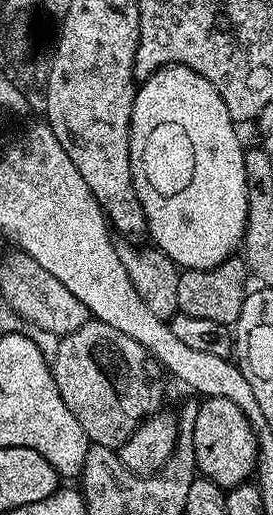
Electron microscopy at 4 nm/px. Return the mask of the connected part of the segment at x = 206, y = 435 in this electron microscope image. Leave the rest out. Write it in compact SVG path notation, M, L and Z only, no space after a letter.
M205 398L200 401L195 418L195 458L197 459L197 471L211 482L215 482L223 489L234 488L246 483L257 470L257 439L251 430L251 422L235 406L235 402L227 402L227 398Z

